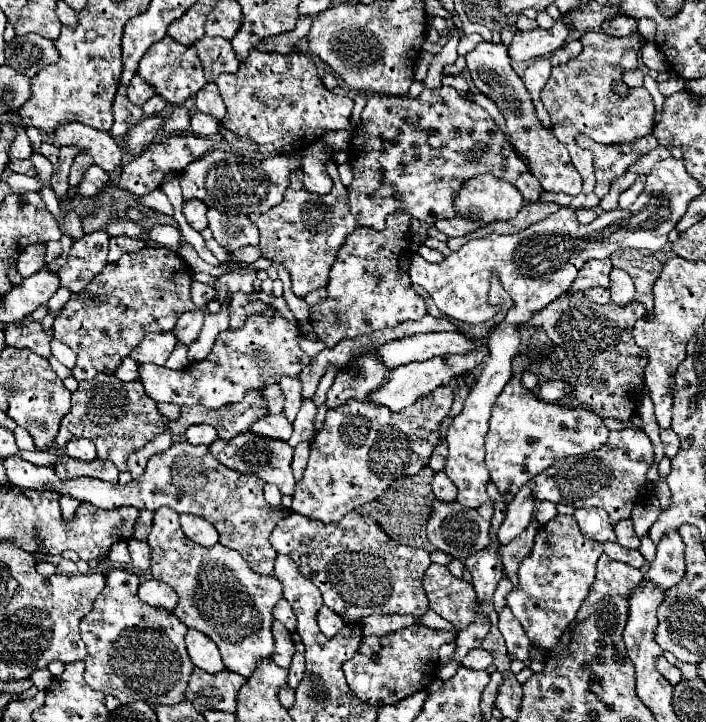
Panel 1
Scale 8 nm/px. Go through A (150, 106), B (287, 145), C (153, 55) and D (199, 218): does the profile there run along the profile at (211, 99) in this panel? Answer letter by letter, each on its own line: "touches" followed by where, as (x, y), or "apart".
A: apart
B: touches (222, 100)
C: touches (200, 89)
D: apart

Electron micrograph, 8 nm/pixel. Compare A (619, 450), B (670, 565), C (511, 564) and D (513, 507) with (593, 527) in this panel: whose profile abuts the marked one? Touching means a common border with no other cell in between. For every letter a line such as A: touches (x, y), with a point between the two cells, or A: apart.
A: touches (602, 509)
B: apart
C: apart
D: apart

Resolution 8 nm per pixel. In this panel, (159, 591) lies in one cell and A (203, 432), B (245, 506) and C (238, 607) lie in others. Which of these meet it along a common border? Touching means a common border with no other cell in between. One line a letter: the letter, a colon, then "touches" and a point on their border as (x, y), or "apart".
A: apart
B: apart
C: touches (172, 589)

